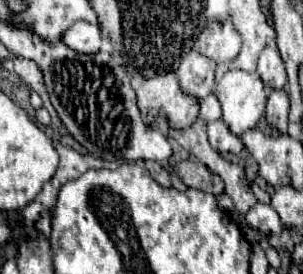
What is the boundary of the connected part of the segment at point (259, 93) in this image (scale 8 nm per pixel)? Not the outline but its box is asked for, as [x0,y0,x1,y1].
[215,69,267,137]

